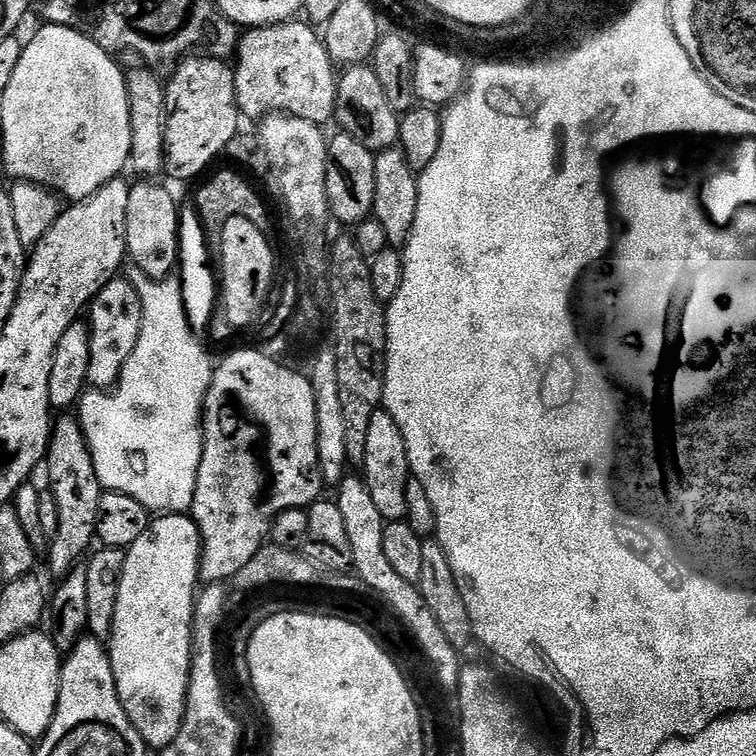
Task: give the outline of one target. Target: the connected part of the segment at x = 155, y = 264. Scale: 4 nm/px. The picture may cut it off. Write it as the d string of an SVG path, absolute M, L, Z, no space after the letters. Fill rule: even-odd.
M136 182L130 187L130 203L126 205L126 242L128 256L135 267L155 280L167 280L178 264L180 251L181 209L160 182Z

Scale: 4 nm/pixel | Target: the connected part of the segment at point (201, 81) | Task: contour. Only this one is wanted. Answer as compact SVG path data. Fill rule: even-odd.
M188 54L177 63L170 79L172 81L166 84L168 117L164 147L167 175L172 175L176 180L203 177L209 171L208 163L225 155L227 143L242 128L233 65L207 54Z

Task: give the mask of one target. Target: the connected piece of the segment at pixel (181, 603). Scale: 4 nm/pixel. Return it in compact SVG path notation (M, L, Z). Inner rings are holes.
M160 514L149 523L148 529L126 549L124 557L124 569L120 579L120 589L118 590L118 602L114 610L114 626L110 637L110 647L108 648L108 657L112 659L112 669L116 679L116 689L118 698L138 734L143 738L144 743L149 749L159 750L170 746L174 738L178 738L178 730L182 730L182 718L186 710L186 690L188 689L188 675L192 665L192 610L196 606L198 595L198 581L200 580L200 531L198 526L192 521L188 514Z

